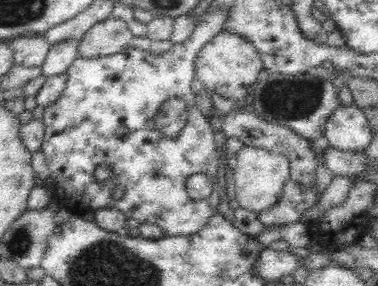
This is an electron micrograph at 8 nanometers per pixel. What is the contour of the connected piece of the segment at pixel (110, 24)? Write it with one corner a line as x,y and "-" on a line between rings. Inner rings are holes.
109,16
82,35
79,57
92,59
121,53
134,44
134,39
125,21

